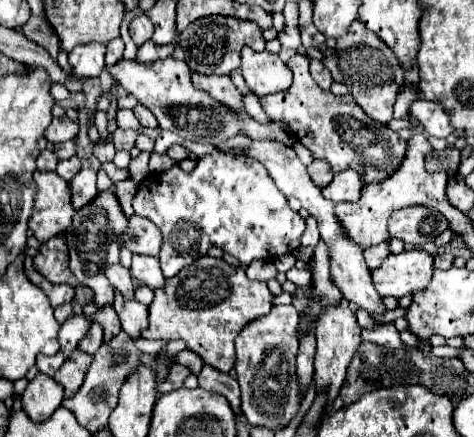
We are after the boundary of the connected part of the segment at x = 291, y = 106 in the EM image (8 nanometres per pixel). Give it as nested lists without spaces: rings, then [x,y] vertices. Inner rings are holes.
[[[294,54],[288,60],[288,68],[294,72],[294,84],[286,94],[274,94],[260,98],[262,108],[274,122],[282,122],[290,128],[290,132],[296,136],[296,140],[306,146],[314,158],[322,158],[330,164],[330,170],[334,174],[342,170],[356,170],[362,178],[362,182],[382,182],[382,178],[388,178],[394,174],[396,168],[400,168],[400,162],[406,154],[406,142],[398,138],[396,132],[390,128],[372,122],[364,110],[354,102],[352,94],[346,96],[334,96],[332,92],[320,90],[316,82],[312,80],[308,72],[308,56]],[[382,146],[382,150],[388,152],[390,160],[366,160],[366,148]]]

